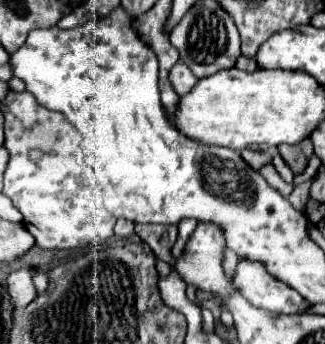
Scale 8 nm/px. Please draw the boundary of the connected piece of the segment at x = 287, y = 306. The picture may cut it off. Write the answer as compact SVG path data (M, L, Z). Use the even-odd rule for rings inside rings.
M241 260L235 268L235 286L253 306L275 314L297 314L309 306L299 292L273 278L261 262Z

